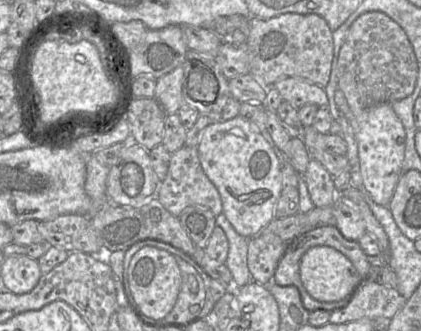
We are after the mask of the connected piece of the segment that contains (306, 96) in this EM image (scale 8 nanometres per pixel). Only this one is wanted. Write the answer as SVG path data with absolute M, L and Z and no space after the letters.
M287 77L273 84L282 98L299 108L304 105L313 104L319 107L329 106L329 100L324 88L315 84L301 81L304 77Z

